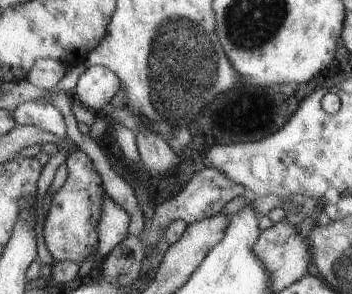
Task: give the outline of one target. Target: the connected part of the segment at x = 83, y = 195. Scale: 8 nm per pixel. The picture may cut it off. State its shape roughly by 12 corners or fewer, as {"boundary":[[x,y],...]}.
{"boundary":[[71,152],[44,235],[55,260],[82,265],[99,245],[106,191]]}

